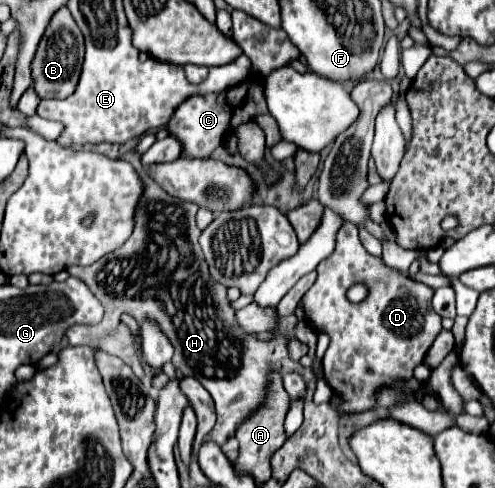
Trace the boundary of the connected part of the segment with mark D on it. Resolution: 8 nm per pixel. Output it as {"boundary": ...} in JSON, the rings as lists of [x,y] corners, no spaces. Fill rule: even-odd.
{"boundary":[[[346,223],[346,227],[342,227],[342,231],[338,231],[338,243],[336,243],[334,253],[332,253],[330,257],[326,257],[326,259],[316,267],[316,271],[318,271],[318,279],[316,279],[316,283],[310,287],[310,291],[304,295],[302,301],[304,301],[304,309],[306,309],[306,319],[312,323],[312,327],[318,329],[318,331],[326,331],[326,333],[330,335],[330,339],[332,339],[328,351],[326,351],[326,355],[324,355],[324,359],[322,359],[322,369],[324,369],[324,379],[326,379],[326,383],[330,385],[332,393],[338,395],[338,399],[340,399],[340,403],[334,405],[334,409],[340,411],[340,413],[346,413],[346,415],[370,411],[370,409],[376,407],[376,395],[378,395],[384,387],[390,387],[394,381],[408,381],[408,379],[412,377],[414,367],[420,365],[420,363],[424,361],[426,351],[430,349],[430,345],[434,343],[434,339],[438,337],[438,333],[442,331],[440,317],[436,315],[436,311],[432,311],[432,303],[430,303],[430,301],[432,301],[432,295],[434,295],[434,289],[430,289],[430,287],[424,285],[424,283],[416,283],[416,281],[408,279],[408,277],[406,277],[402,271],[398,271],[398,269],[386,267],[386,265],[382,263],[380,257],[372,257],[372,255],[362,247],[362,243],[360,243],[360,239],[358,239],[358,227],[356,227],[354,223]],[[356,283],[368,285],[368,289],[370,289],[370,295],[368,295],[366,301],[362,301],[362,303],[350,303],[350,301],[344,297],[344,293],[346,293],[352,285],[356,285]]]}

